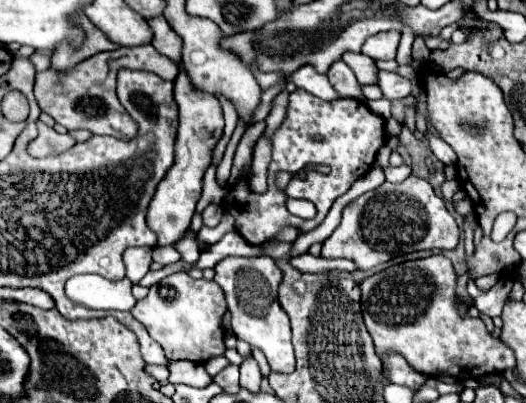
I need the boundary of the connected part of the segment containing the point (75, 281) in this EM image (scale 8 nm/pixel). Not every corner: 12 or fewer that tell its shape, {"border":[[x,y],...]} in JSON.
{"border":[[73,275],[71,301],[89,309],[131,311],[131,281]]}

